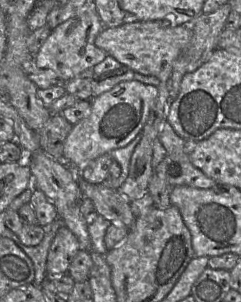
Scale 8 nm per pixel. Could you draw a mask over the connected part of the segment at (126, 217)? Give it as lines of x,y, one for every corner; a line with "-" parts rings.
80,177
77,179
81,193
93,202
95,212
111,223
123,224
128,229
133,226
136,217
130,208
130,202
117,189
92,184

